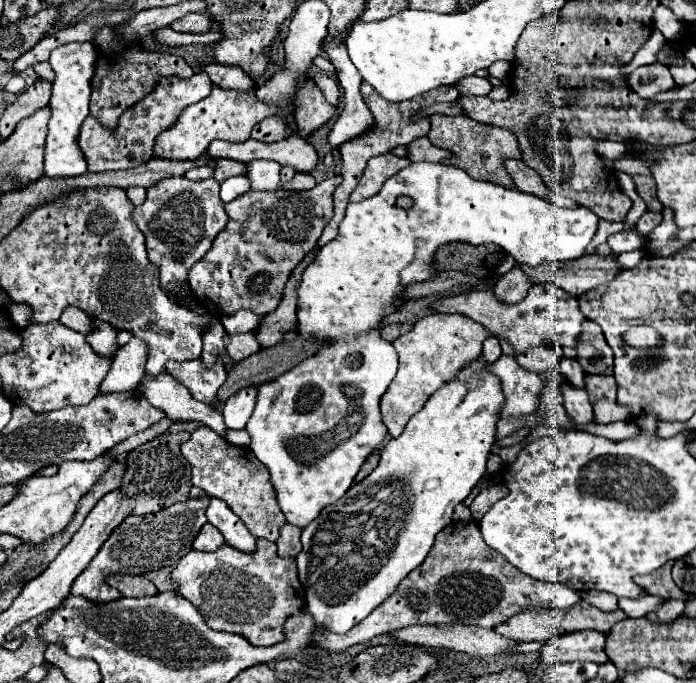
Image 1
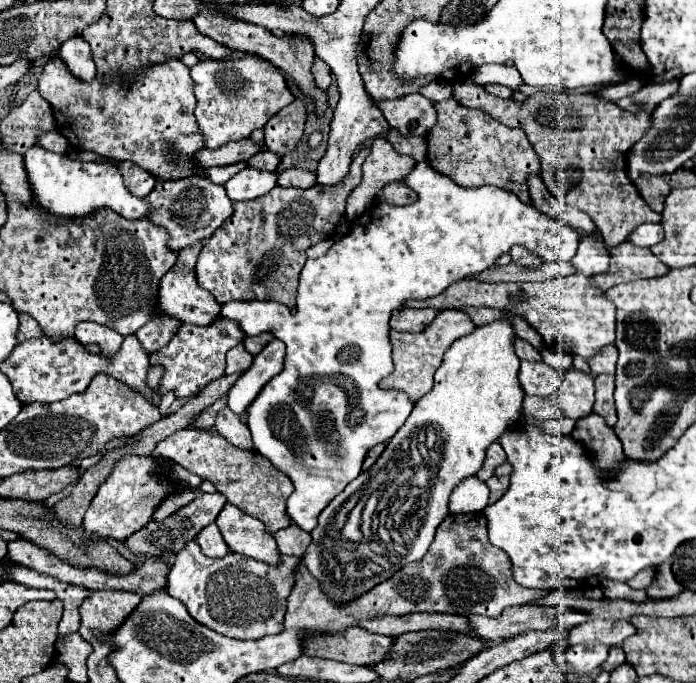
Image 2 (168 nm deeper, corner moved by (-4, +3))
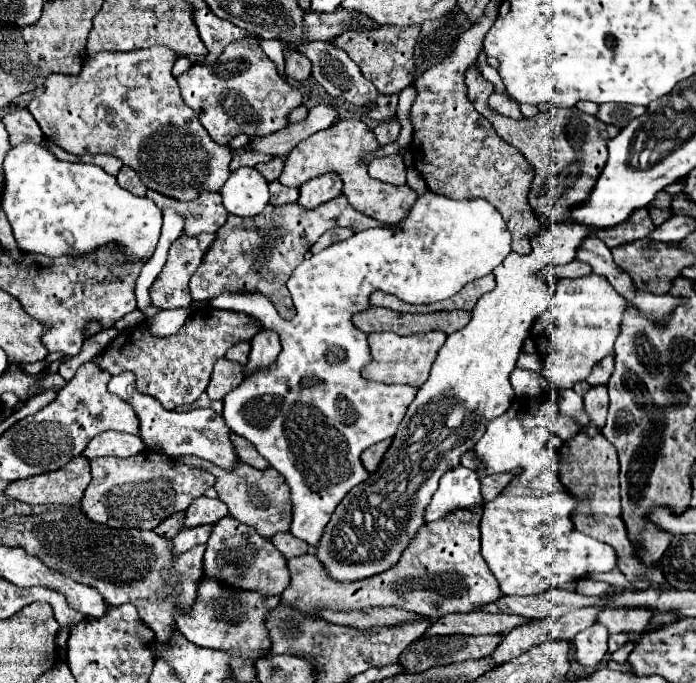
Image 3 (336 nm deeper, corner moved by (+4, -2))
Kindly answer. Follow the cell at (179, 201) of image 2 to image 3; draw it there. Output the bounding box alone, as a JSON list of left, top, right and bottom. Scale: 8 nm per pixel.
[146,191,228,235]

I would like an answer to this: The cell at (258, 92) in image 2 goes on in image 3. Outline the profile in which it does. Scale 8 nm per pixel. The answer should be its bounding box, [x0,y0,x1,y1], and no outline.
[178,37,302,145]

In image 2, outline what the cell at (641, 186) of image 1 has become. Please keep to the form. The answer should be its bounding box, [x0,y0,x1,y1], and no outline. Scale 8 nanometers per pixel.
[634,176,672,212]

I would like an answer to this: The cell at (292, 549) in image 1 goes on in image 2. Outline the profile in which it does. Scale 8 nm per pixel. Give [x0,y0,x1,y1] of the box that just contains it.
[274,524,312,558]

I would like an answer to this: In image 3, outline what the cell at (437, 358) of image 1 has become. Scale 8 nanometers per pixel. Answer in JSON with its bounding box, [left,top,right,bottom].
[362,331,446,387]

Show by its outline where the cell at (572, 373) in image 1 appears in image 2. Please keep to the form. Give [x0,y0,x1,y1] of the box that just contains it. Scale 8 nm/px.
[522,368,594,420]

